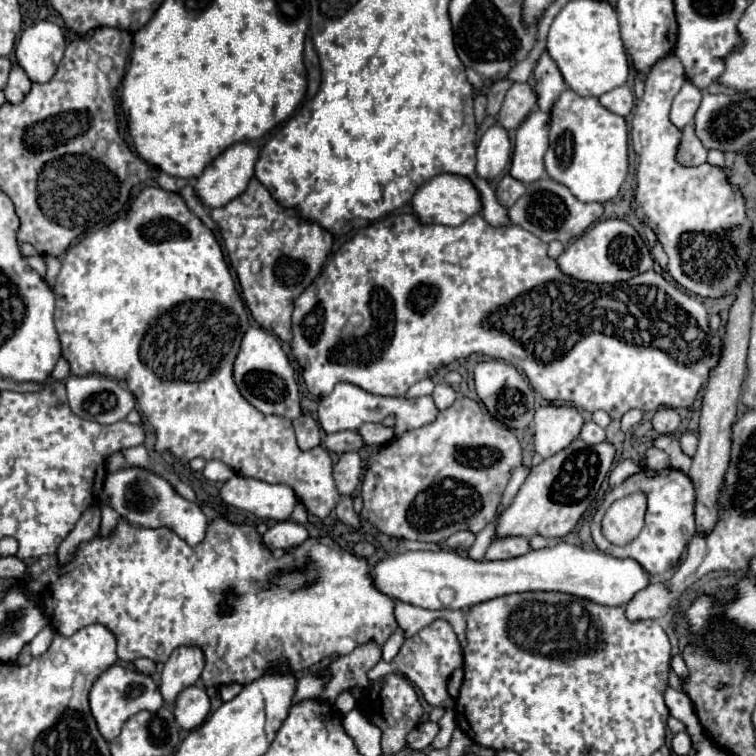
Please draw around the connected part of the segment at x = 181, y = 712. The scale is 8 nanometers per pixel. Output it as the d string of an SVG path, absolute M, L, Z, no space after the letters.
M189 686L179 694L175 702L175 718L179 726L189 730L191 726L203 724L203 720L209 714L209 708L211 708L211 702L207 692L199 686Z

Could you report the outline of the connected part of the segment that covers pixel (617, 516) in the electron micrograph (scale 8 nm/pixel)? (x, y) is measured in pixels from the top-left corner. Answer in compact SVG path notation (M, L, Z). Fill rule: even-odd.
M633 494L611 504L603 518L603 534L617 546L631 542L643 528L645 498L643 494Z

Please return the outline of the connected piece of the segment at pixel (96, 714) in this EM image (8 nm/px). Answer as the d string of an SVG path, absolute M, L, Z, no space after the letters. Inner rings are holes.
M119 664L109 666L91 686L89 692L89 704L91 704L91 714L97 722L97 728L101 732L101 736L111 742L119 736L123 724L137 712L141 710L149 710L155 712L163 706L163 698L159 692L159 686L153 682L151 676L145 676L137 670L127 670Z

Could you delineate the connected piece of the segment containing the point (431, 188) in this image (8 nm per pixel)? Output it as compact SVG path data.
M439 174L439 176L435 176L431 182L423 184L415 192L415 196L413 196L413 210L417 212L421 222L459 226L467 218L471 218L475 214L481 214L483 204L481 204L479 190L475 188L475 184L469 178L457 176L457 174Z

